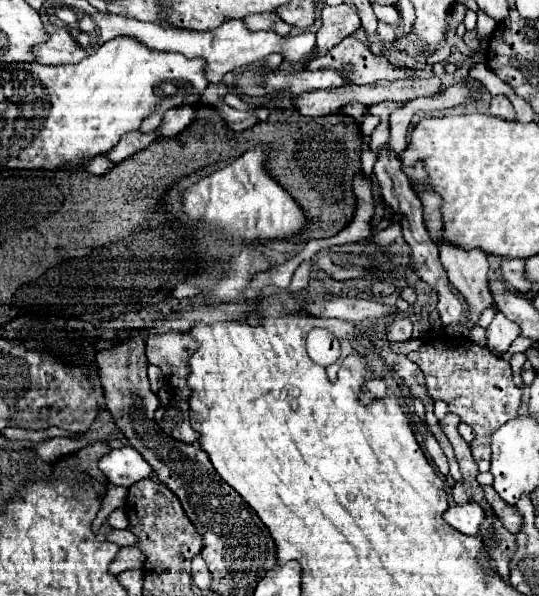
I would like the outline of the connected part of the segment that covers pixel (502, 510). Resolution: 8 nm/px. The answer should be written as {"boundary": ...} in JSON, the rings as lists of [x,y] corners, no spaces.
{"boundary":[[[484,486],[484,496],[486,496],[486,500],[490,502],[490,506],[494,508],[494,512],[496,512],[496,516],[500,518],[500,522],[504,524],[504,528],[506,528],[508,532],[516,534],[516,532],[520,530],[520,526],[522,526],[522,516],[520,516],[520,512],[518,512],[516,508],[510,508],[510,504],[506,504],[506,502],[494,492],[492,486]]]}

